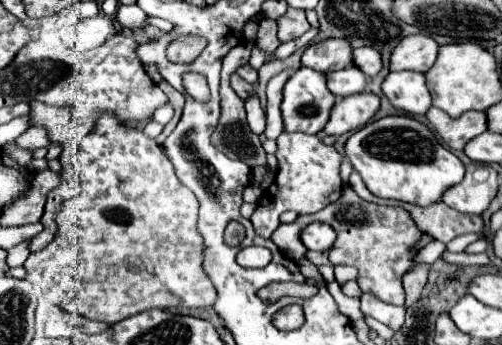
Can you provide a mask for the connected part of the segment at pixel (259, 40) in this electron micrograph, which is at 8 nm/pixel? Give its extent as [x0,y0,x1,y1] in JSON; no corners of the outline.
[255,19,279,55]

